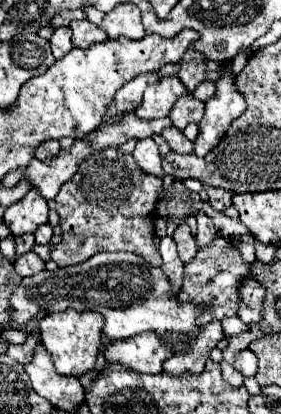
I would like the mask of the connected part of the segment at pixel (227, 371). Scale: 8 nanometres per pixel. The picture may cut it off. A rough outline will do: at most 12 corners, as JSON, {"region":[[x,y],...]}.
{"region":[[222,360],[222,378],[224,382],[240,388],[242,378],[230,364]]}

